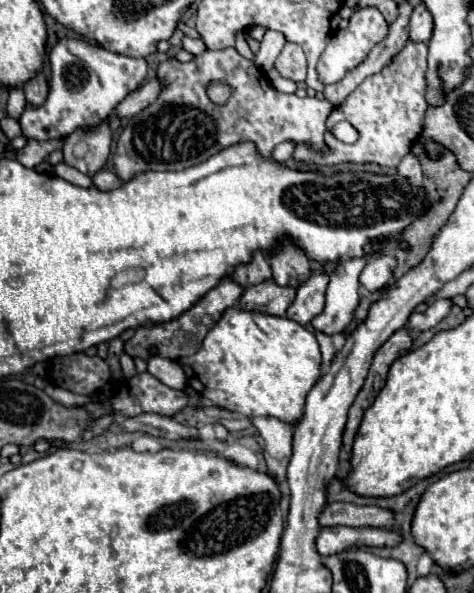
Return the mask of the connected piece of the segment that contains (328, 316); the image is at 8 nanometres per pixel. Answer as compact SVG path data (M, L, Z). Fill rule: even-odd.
M370 254L364 258L342 258L336 270L330 274L330 284L326 290L326 306L324 310L310 322L314 330L322 334L334 336L342 334L350 322L352 314L358 306L358 276L366 266Z

